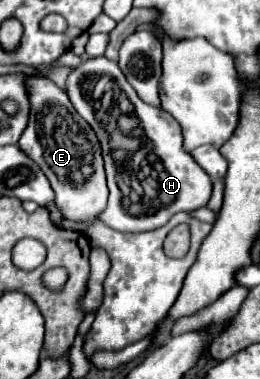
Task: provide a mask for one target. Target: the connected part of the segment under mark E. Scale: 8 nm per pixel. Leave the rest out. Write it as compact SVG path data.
M30 77L28 93L32 111L28 127L22 133L18 145L48 175L56 193L56 205L62 215L76 223L92 223L106 209L108 199L104 161L100 153L100 143L96 141L96 133L76 113L68 95L50 79Z

